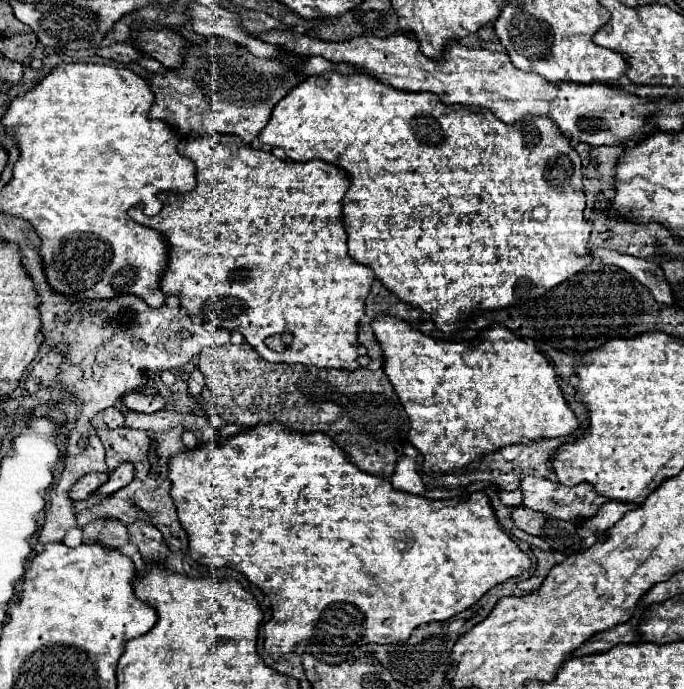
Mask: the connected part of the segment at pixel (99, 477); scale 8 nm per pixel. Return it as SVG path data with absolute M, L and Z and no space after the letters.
M90 472L90 474L86 474L86 476L82 476L76 484L74 484L74 488L70 488L70 492L68 492L68 496L70 496L70 500L86 500L98 486L102 486L104 482L108 480L108 474L98 474L98 472Z

